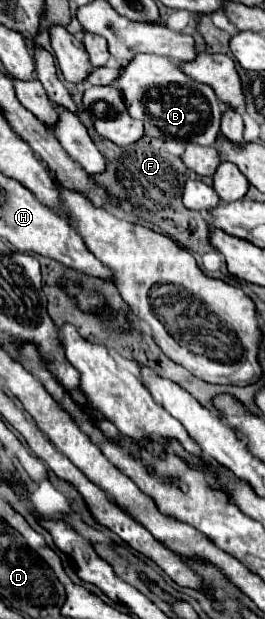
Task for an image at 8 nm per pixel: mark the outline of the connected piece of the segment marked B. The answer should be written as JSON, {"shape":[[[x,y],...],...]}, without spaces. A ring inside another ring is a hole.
{"shape":[[[137,55],[129,67],[121,69],[115,87],[123,91],[125,105],[135,119],[145,123],[145,135],[159,139],[175,139],[181,143],[197,143],[201,147],[213,145],[219,137],[219,123],[223,105],[209,85],[197,83],[183,73],[183,69],[169,57]]]}

